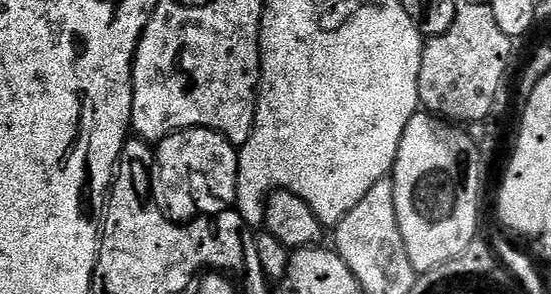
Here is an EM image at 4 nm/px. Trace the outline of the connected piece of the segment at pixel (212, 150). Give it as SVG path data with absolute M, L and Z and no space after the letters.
M181 129L172 133L154 148L150 176L153 200L166 217L178 223L196 220L198 217L217 217L228 212L237 200L238 155L238 148L214 129Z

